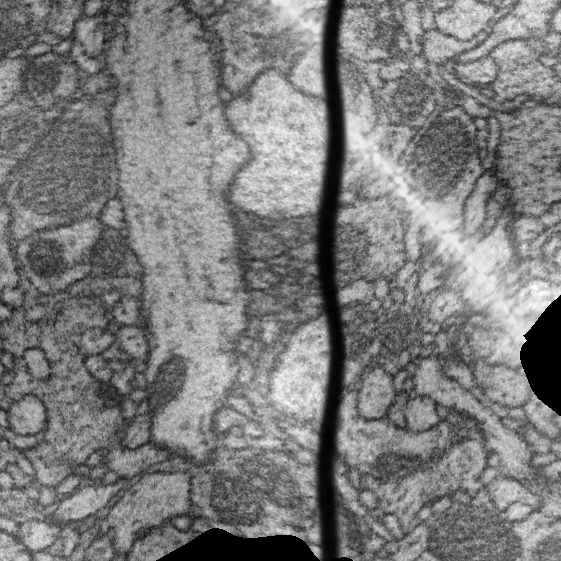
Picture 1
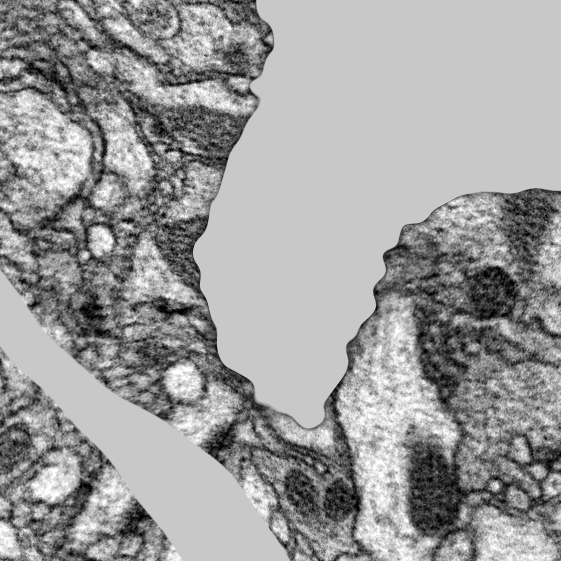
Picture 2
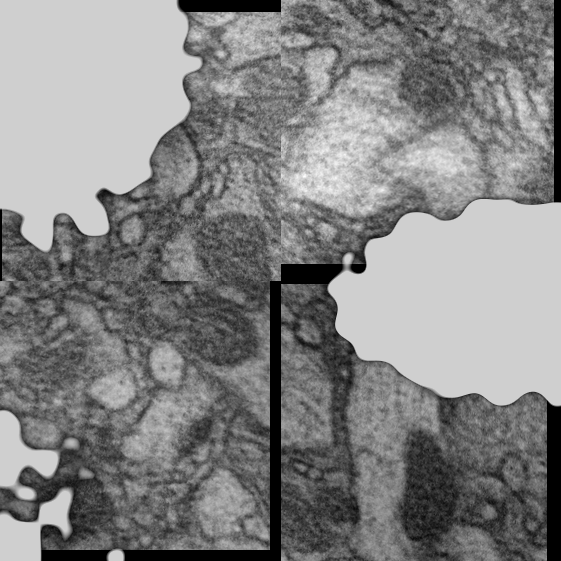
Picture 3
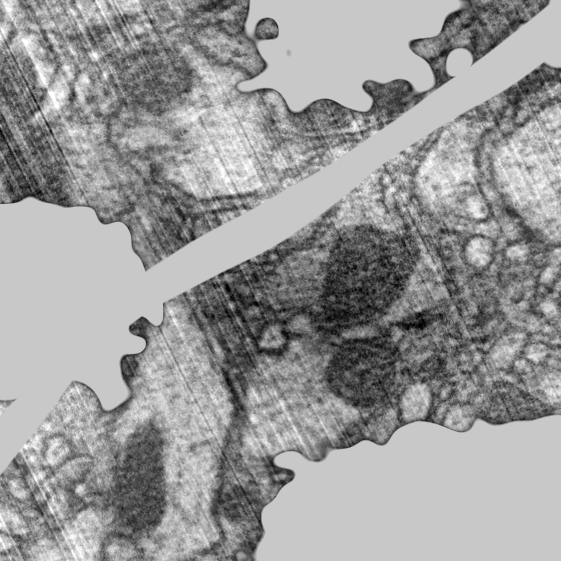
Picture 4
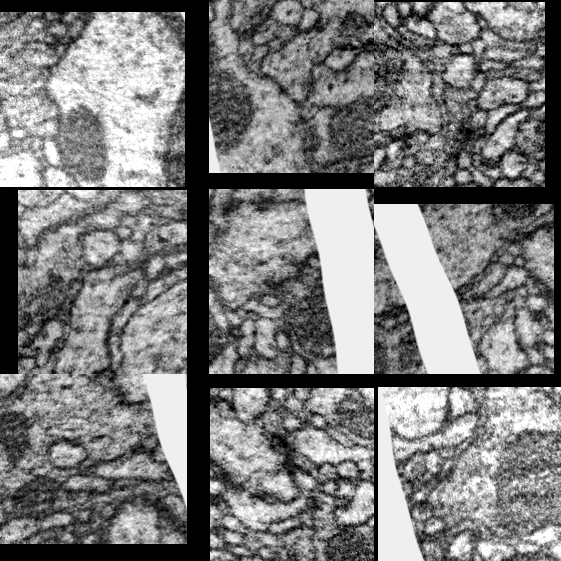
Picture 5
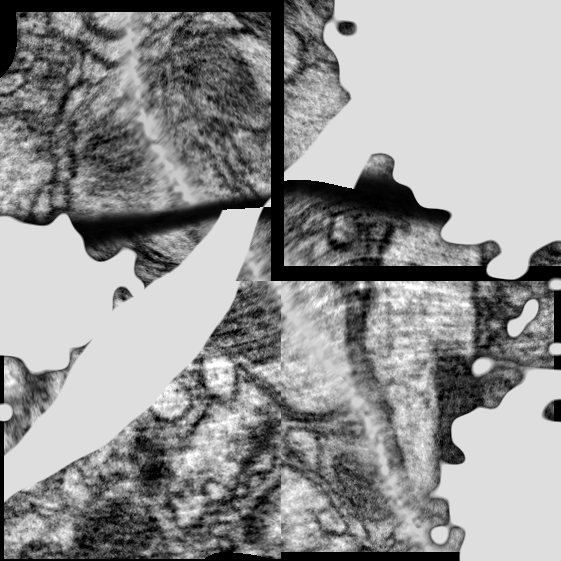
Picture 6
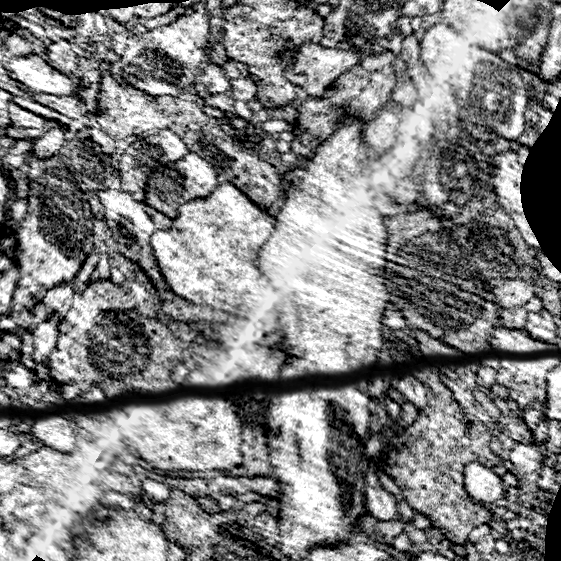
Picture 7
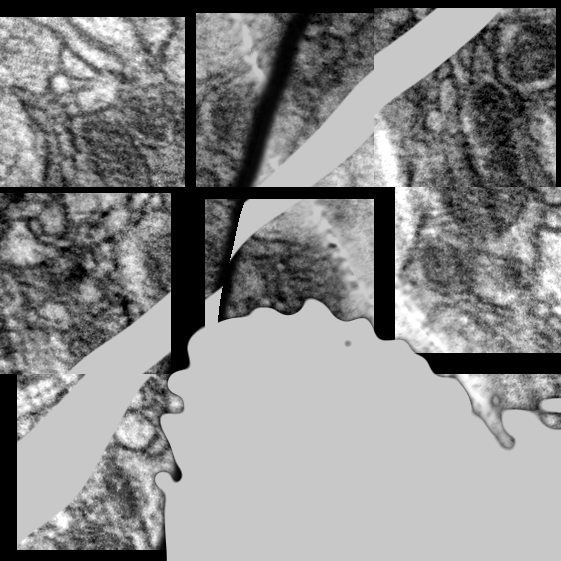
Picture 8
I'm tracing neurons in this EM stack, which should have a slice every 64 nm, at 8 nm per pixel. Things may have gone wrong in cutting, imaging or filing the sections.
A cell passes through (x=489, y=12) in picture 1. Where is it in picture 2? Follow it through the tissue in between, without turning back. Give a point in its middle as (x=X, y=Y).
(x=122, y=30)

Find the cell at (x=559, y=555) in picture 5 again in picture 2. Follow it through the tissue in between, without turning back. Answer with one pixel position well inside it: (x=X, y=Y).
(x=197, y=320)

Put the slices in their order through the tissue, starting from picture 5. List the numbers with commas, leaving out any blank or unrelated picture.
5, 2, 4, 3, 6, 8, 7, 1

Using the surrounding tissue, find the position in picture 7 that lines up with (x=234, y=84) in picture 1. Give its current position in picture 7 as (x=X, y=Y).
(x=258, y=206)

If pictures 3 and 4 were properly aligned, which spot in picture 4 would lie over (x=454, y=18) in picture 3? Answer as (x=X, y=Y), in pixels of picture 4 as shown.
(x=138, y=8)

